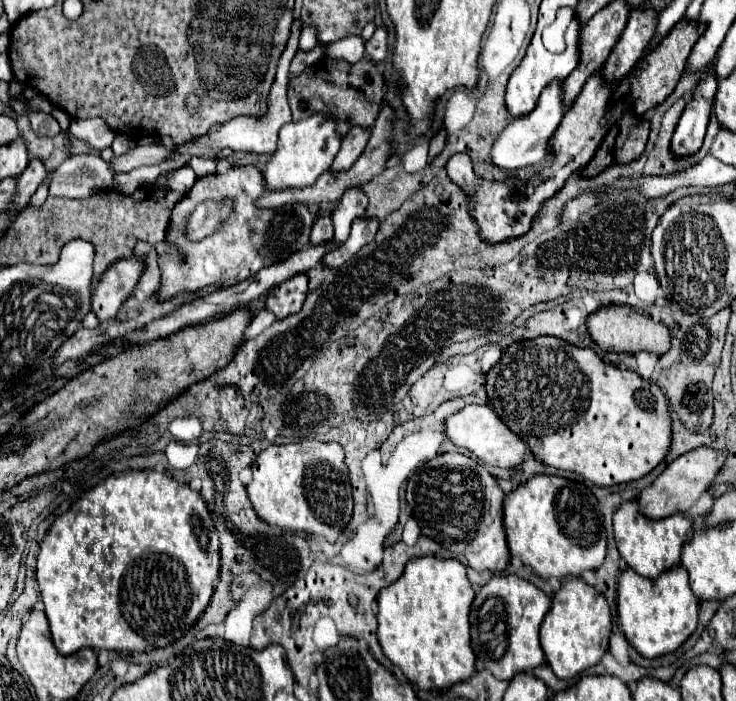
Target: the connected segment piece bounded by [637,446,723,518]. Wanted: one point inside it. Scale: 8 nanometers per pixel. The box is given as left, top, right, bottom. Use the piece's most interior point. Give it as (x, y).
(687, 477)

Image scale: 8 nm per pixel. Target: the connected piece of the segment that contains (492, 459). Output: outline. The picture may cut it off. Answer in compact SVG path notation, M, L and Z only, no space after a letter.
M465 406L463 410L459 410L459 414L447 418L447 436L455 446L469 450L469 454L479 458L481 462L499 468L517 468L529 452L529 446L517 434L513 434L489 406Z

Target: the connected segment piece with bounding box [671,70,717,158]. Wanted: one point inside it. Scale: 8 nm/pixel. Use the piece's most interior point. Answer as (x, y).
(688, 136)

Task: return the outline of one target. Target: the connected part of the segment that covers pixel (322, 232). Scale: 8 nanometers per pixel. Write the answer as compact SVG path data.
M321 216L315 220L315 226L311 230L311 236L309 236L309 242L313 246L319 246L319 244L325 244L325 242L331 242L333 240L333 226L331 226L331 216Z

